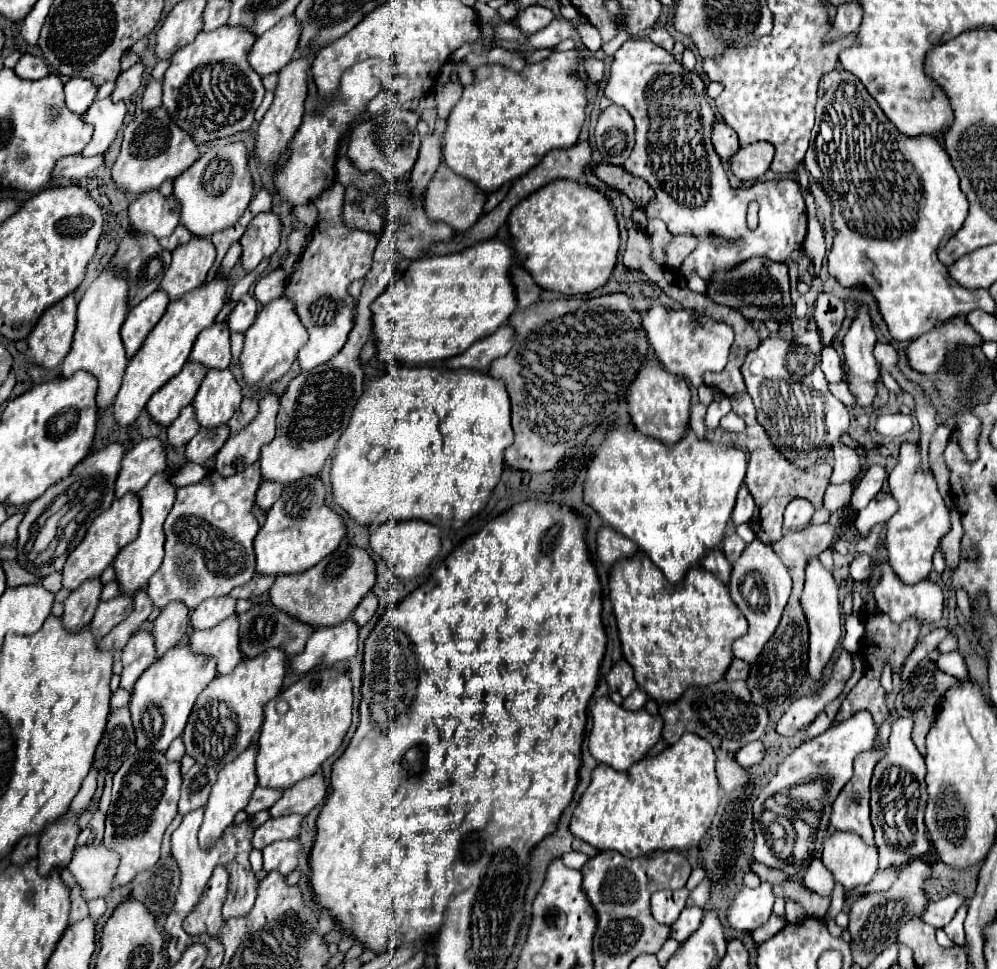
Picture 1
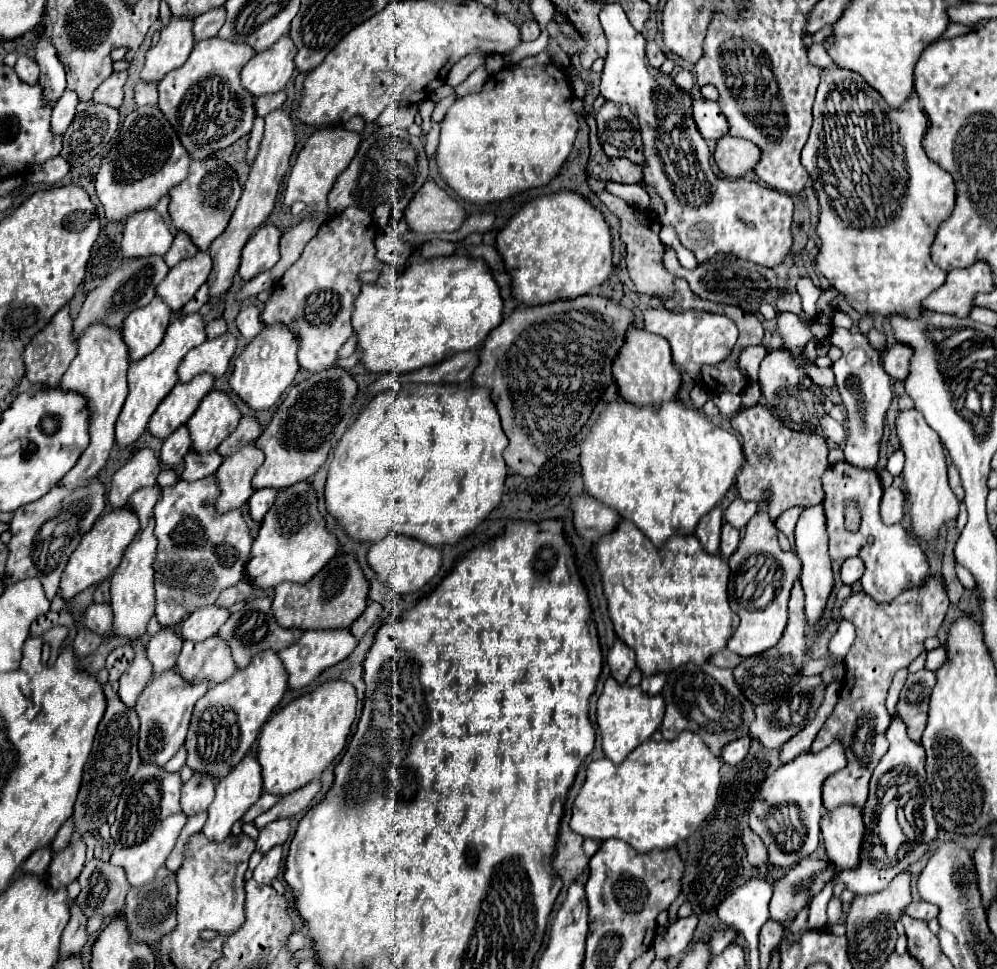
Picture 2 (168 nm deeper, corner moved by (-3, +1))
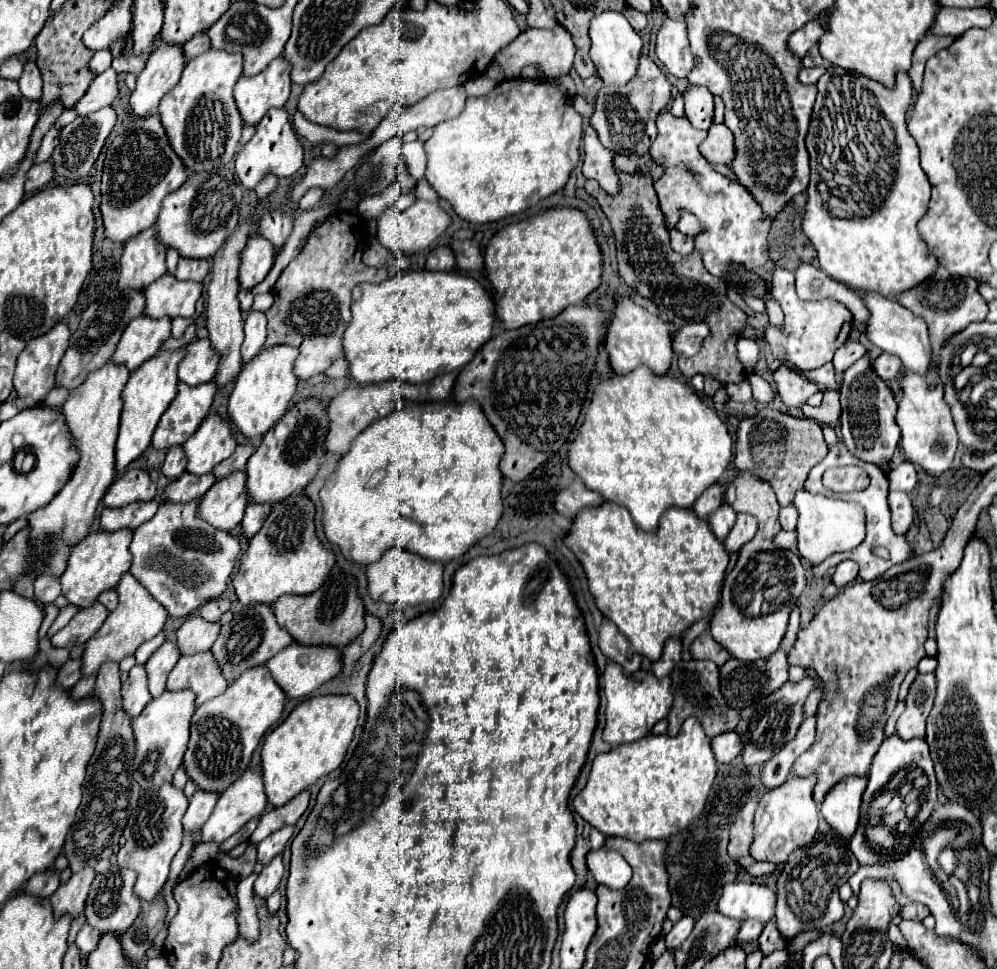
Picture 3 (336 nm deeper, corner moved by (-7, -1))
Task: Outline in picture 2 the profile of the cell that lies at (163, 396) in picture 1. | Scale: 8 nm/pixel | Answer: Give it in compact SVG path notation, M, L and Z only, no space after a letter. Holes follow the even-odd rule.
M201 373L189 383L177 383L169 395L159 403L155 413L149 419L149 431L155 437L169 437L179 425L187 423L195 413L199 401L213 389L213 377Z

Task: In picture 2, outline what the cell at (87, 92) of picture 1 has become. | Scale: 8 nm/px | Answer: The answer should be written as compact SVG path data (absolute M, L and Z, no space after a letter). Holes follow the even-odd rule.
M65 89L63 97L53 107L53 115L51 115L51 129L53 129L53 133L65 133L65 129L69 127L69 123L73 121L75 113L77 113L77 105L79 105L77 93Z

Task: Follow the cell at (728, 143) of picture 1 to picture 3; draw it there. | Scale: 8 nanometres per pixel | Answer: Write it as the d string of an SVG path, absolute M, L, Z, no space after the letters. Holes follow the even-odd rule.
M687 87L683 91L685 117L699 129L713 125L713 95L707 87Z

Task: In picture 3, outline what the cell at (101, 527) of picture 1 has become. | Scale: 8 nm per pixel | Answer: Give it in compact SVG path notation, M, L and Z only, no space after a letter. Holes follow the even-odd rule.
M119 529L115 533L107 531L95 531L89 533L69 555L67 559L67 569L61 577L63 585L63 595L67 601L75 607L91 607L99 593L107 589L115 589L121 577L129 571L131 567L131 553L129 553L129 543L131 543L133 531L131 529Z

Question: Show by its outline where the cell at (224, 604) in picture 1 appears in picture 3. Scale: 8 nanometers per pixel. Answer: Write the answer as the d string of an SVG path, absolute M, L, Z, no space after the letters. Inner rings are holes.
M197 615L187 617L187 621L179 627L179 653L195 655L201 651L209 651L219 635L219 627L219 623L209 623Z

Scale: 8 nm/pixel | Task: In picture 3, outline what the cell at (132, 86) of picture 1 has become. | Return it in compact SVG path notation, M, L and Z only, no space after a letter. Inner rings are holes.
M107 69L105 73L97 75L91 83L91 87L85 91L83 99L75 103L73 111L77 115L89 115L101 107L111 105L111 101L117 97L117 73L113 69Z

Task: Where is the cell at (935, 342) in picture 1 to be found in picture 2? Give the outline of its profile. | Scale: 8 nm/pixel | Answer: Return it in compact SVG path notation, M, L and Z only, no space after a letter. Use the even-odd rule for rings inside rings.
M891 345L883 357L883 367L885 371L895 377L895 379L905 379L907 377L907 369L911 365L911 347L909 345Z

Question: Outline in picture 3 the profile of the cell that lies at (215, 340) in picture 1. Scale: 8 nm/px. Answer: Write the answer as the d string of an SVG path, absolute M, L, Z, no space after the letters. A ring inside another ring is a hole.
M195 339L185 345L185 357L179 363L179 381L185 385L201 385L213 379L219 355L211 349L209 339Z

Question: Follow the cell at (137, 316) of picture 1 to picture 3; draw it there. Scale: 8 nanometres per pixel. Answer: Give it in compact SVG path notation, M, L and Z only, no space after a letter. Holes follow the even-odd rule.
M137 317L133 319L127 329L123 331L121 341L117 343L113 361L117 365L135 371L141 363L155 357L159 347L171 335L171 319L151 319L151 317Z

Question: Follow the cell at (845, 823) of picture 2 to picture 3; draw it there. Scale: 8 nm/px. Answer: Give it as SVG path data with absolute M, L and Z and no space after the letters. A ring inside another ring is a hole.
M851 775L835 783L835 787L831 787L831 791L825 795L825 801L821 803L823 817L845 839L851 839L857 829L865 787L867 775Z

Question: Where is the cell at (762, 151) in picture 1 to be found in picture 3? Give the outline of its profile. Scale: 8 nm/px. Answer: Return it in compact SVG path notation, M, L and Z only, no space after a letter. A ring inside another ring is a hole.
M711 125L705 141L701 143L701 155L709 163L729 165L735 157L735 145L733 145L731 131L725 125Z

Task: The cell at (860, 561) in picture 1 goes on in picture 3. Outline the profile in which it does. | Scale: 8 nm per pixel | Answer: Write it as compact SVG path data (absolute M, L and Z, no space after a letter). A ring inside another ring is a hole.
M843 561L835 567L835 573L833 573L831 581L833 581L835 587L841 589L841 587L849 585L857 577L857 573L859 573L859 567L857 567L855 561Z

